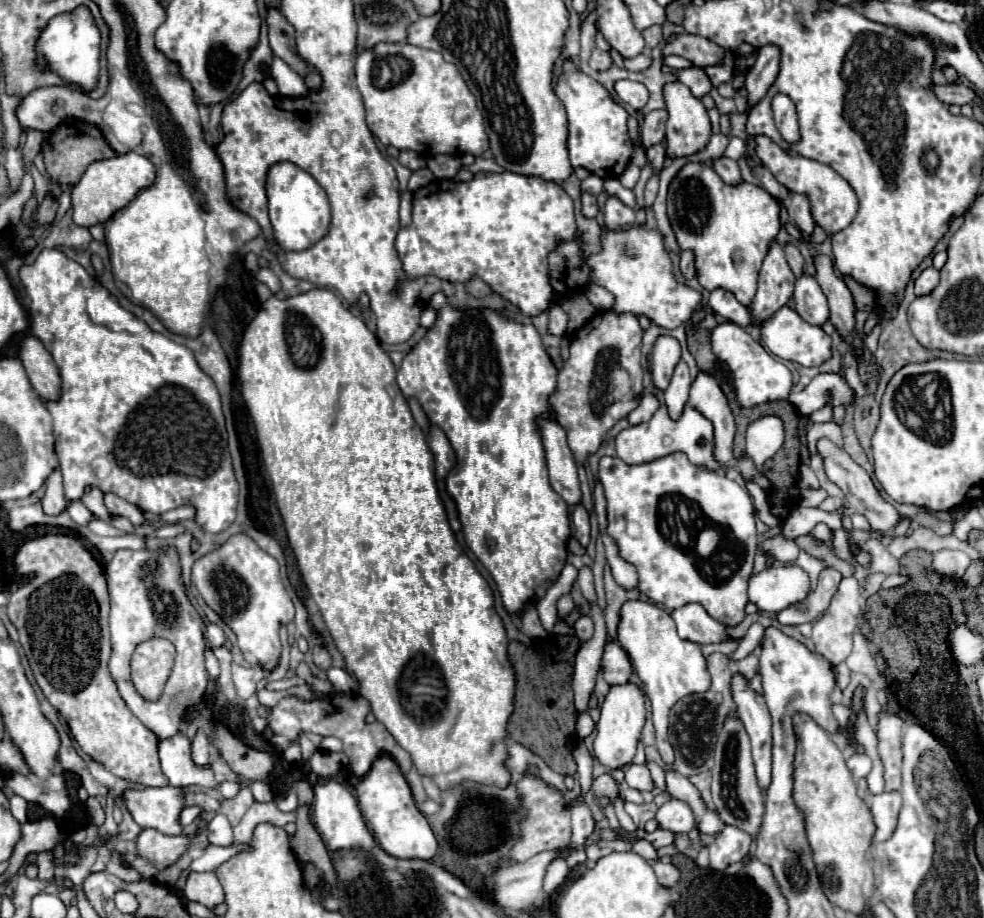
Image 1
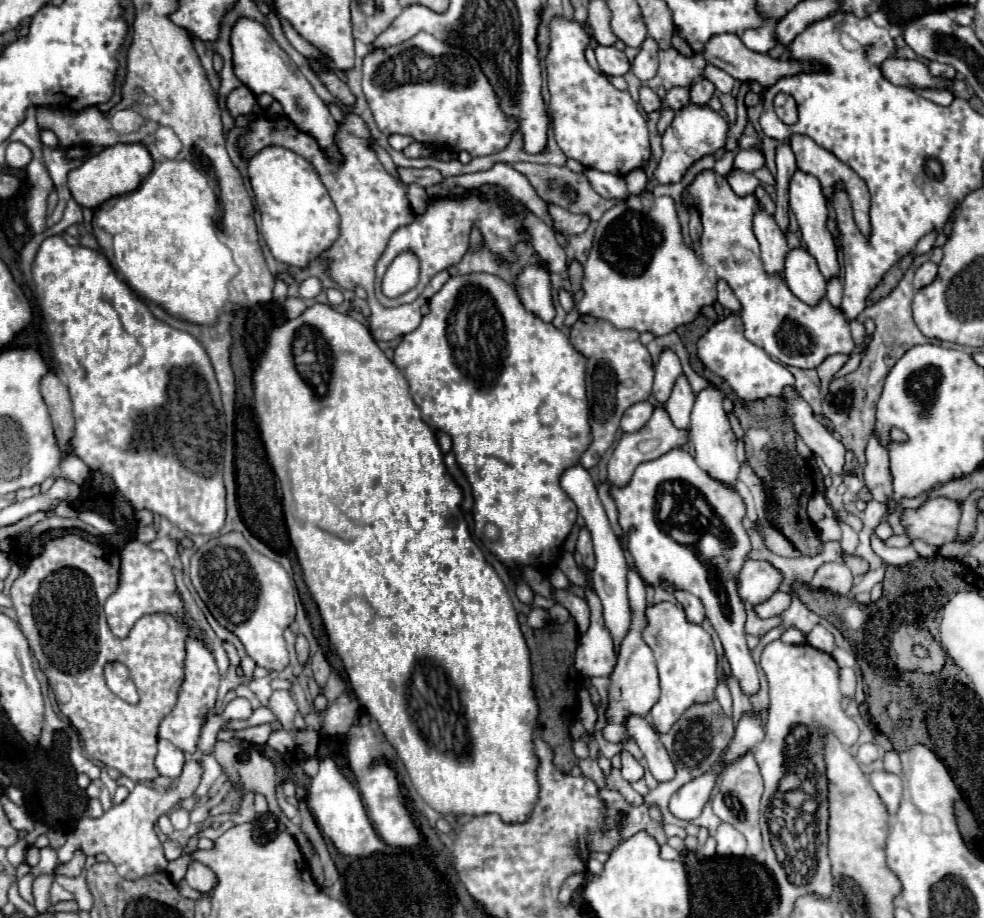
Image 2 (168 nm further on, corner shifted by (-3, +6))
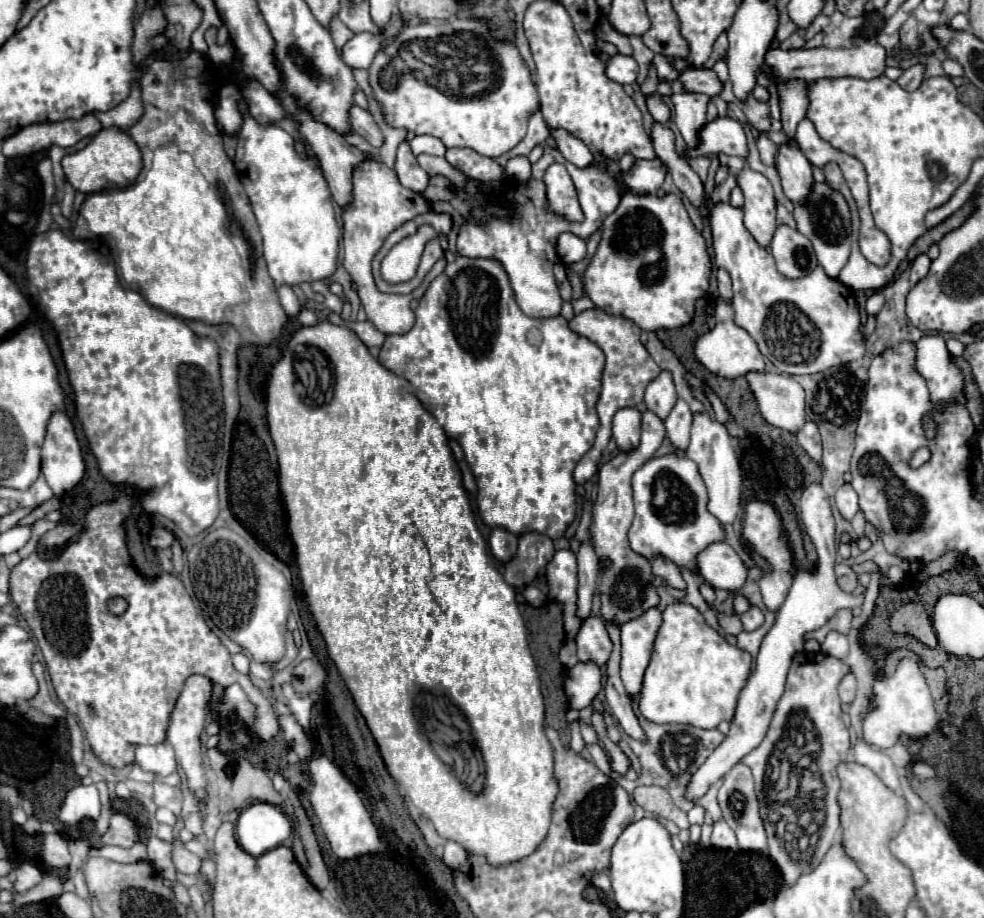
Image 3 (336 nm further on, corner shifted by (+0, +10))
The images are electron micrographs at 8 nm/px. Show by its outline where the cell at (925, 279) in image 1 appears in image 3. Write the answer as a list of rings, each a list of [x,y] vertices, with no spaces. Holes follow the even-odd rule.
[[[919,254],[911,264],[911,284],[917,284],[921,278],[925,278],[927,272],[929,272],[929,266],[931,266],[929,256],[927,254]]]

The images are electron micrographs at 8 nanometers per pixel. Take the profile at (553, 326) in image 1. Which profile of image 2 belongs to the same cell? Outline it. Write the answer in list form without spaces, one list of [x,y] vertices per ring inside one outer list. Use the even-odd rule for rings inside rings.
[[[644,192],[640,196],[630,196],[626,202],[616,204],[598,220],[592,250],[588,254],[588,260],[584,262],[586,296],[576,304],[576,310],[580,314],[590,314],[608,320],[616,328],[632,328],[636,332],[650,330],[654,336],[662,336],[682,324],[692,322],[702,306],[714,304],[716,282],[716,272],[712,268],[702,266],[694,250],[684,244],[672,198],[656,198],[654,194]]]

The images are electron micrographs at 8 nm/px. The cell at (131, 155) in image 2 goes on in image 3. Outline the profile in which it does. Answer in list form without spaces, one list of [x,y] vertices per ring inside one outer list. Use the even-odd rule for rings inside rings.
[[[115,126],[103,128],[91,138],[91,142],[83,150],[67,154],[63,158],[63,170],[67,180],[73,184],[75,190],[85,194],[113,190],[113,188],[127,188],[137,180],[141,166],[143,164],[141,164],[139,146],[131,140],[131,136],[125,130]]]

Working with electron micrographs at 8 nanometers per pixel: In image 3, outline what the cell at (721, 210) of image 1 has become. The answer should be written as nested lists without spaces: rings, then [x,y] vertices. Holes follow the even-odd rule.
[[[729,204],[711,208],[711,230],[715,264],[725,268],[733,280],[733,320],[745,328],[757,342],[761,354],[785,374],[815,374],[831,366],[861,360],[865,354],[865,336],[859,332],[861,316],[851,290],[839,280],[829,278],[821,266],[801,280],[789,280],[775,268],[771,252],[759,246],[743,226],[743,210]],[[775,306],[775,324],[765,326],[769,310]]]

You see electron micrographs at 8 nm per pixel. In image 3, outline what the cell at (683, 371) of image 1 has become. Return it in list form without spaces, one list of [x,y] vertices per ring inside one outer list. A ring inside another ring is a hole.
[[[677,400],[675,408],[671,410],[671,414],[665,420],[665,432],[669,442],[677,448],[677,450],[687,450],[689,446],[689,430],[691,430],[691,422],[693,422],[693,414],[687,406],[687,402]]]

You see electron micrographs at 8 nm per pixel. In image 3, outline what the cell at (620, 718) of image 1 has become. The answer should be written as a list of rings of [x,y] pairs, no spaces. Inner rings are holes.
[[[651,608],[643,616],[621,624],[621,680],[629,694],[641,692],[643,674],[651,658],[655,634],[661,626],[661,610]]]

